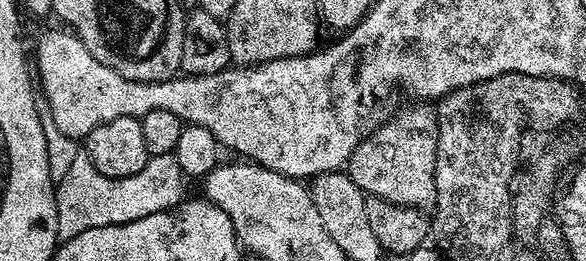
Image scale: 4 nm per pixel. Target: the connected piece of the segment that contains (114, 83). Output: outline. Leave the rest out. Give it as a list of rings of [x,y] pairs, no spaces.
[[[62,30],[63,32],[47,32],[39,40],[39,45],[35,48],[35,56],[33,52],[33,64],[37,69],[37,80],[43,83],[43,92],[47,95],[47,108],[51,111],[51,120],[55,123],[55,128],[63,136],[68,136],[71,140],[82,141],[94,130],[99,124],[105,122],[113,122],[113,118],[121,118],[122,116],[134,116],[141,118],[145,114],[149,114],[149,110],[169,110],[169,114],[177,114],[179,119],[186,122],[188,125],[196,124],[199,127],[204,127],[213,134],[219,146],[224,149],[232,148],[235,152],[240,152],[240,157],[246,158],[248,161],[254,162],[273,170],[282,176],[293,176],[296,178],[314,178],[321,172],[333,172],[342,169],[347,161],[351,159],[353,150],[357,145],[364,140],[369,132],[369,124],[366,119],[362,120],[360,124],[345,124],[343,116],[335,116],[335,72],[337,76],[341,74],[341,66],[345,62],[345,38],[335,42],[332,48],[320,47],[314,52],[308,52],[306,56],[290,56],[284,60],[270,60],[264,64],[252,64],[250,66],[228,66],[224,72],[217,74],[209,74],[208,76],[188,76],[186,74],[180,75],[173,80],[162,80],[161,82],[137,82],[125,78],[121,74],[117,74],[117,70],[113,70],[109,66],[105,66],[101,62],[97,62],[97,58],[93,58],[93,54],[89,54],[89,50],[85,50],[85,46],[80,42],[79,37],[70,30]]]

